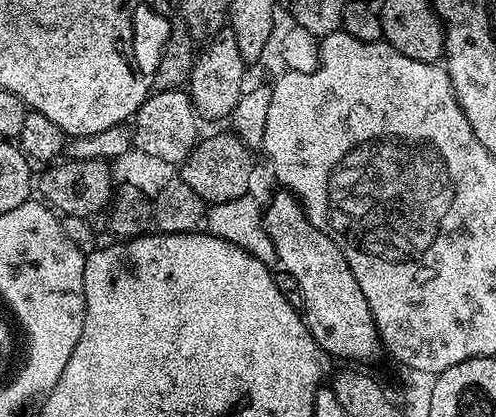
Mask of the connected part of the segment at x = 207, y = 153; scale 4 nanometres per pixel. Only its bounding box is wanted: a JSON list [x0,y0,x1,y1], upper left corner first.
[178,130,252,204]

